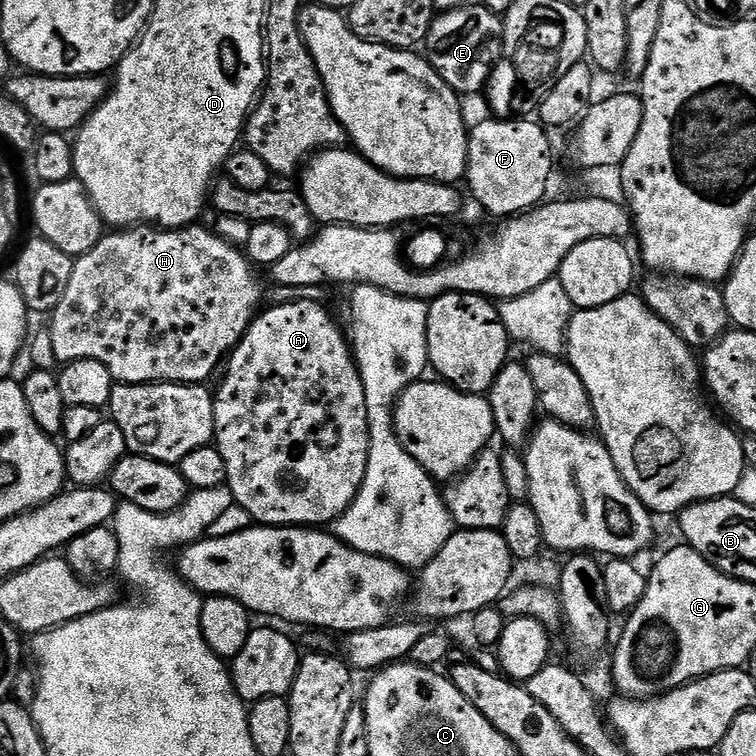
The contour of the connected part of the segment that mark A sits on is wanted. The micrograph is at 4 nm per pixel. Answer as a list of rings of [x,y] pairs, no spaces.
[[[294,301],[289,304],[273,303],[273,308],[265,307],[252,321],[240,343],[232,349],[226,360],[225,376],[219,381],[220,389],[215,389],[212,405],[216,435],[214,446],[222,454],[228,475],[226,487],[232,491],[235,503],[243,506],[253,521],[260,526],[328,526],[337,520],[354,502],[362,482],[366,478],[370,434],[366,414],[366,390],[362,386],[360,371],[356,368],[356,358],[352,354],[349,341],[340,333],[338,325],[332,321],[325,305],[318,301]]]

